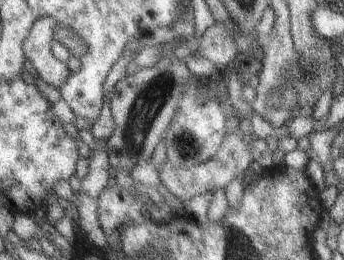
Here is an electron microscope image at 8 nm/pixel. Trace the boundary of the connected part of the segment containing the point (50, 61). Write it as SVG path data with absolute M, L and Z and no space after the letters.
M39 17L32 23L21 43L24 60L30 61L37 73L36 77L40 77L44 83L53 87L61 86L69 73L66 64L58 61L49 48L57 25L52 17Z

